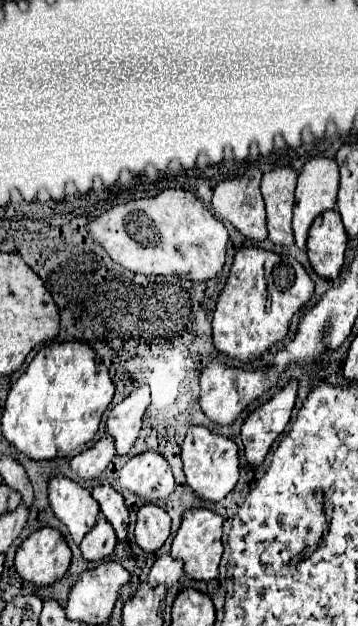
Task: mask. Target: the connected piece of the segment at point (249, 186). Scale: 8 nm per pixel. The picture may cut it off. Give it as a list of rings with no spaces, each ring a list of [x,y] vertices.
[[[254,170],[254,174],[248,174],[244,178],[234,178],[234,180],[224,180],[216,184],[214,196],[212,196],[212,208],[214,212],[230,222],[240,234],[244,234],[252,242],[264,242],[266,240],[266,212],[264,212],[264,200],[260,194],[260,174]]]

